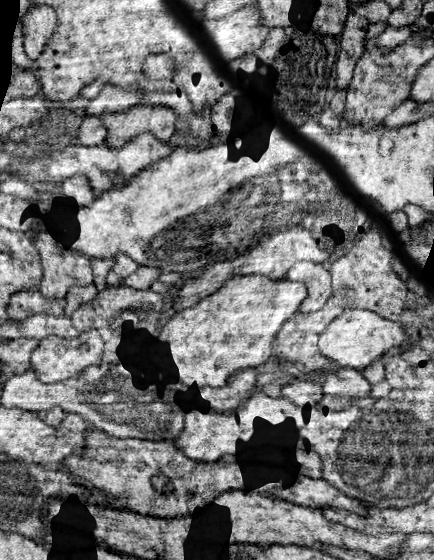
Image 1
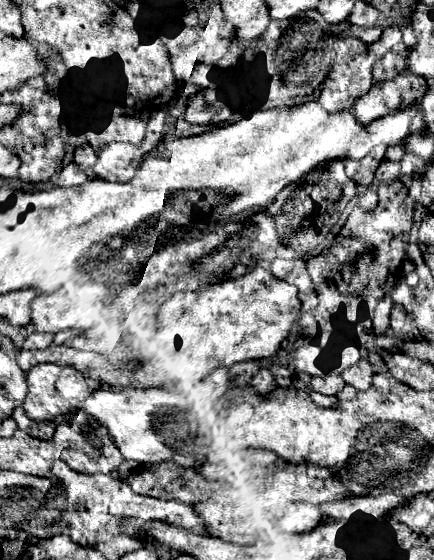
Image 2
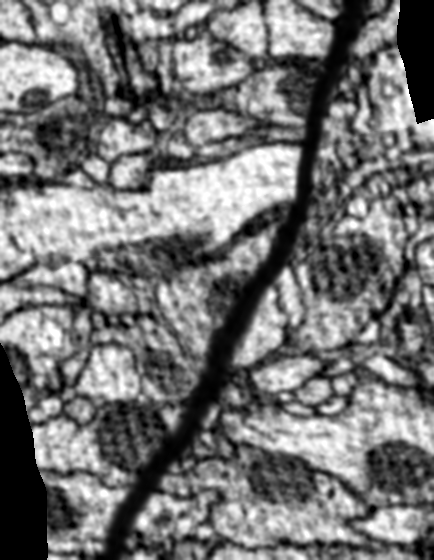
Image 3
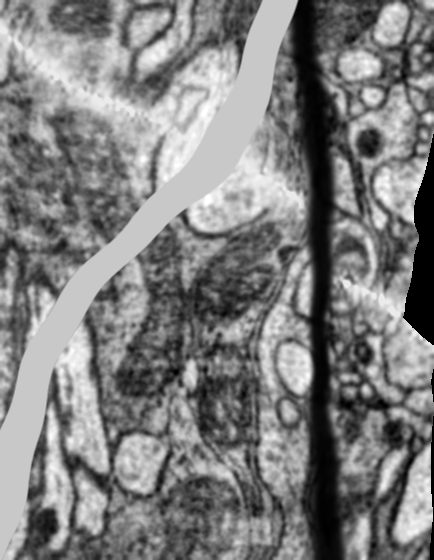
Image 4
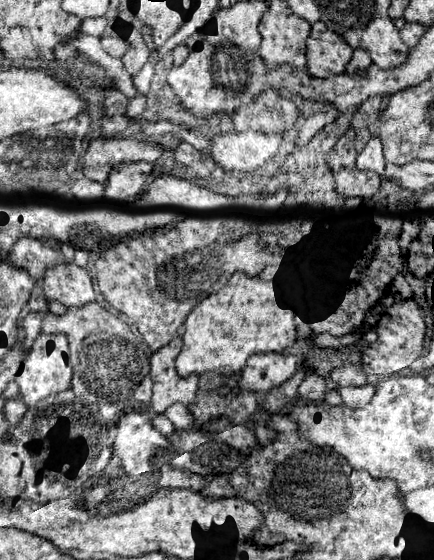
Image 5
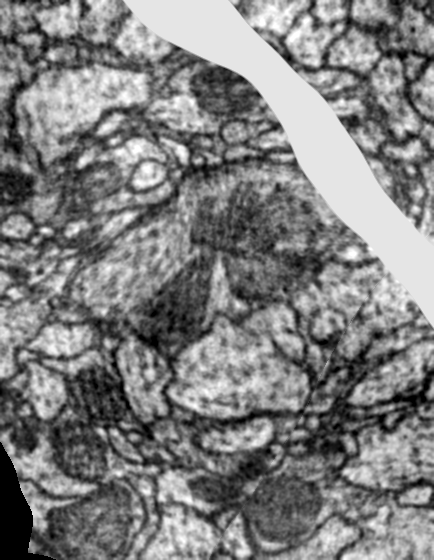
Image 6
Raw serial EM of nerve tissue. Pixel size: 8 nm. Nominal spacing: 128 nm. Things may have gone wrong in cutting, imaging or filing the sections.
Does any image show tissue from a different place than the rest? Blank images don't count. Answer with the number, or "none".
4

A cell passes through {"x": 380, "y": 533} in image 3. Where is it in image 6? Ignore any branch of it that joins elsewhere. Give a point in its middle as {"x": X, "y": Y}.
{"x": 420, "y": 495}

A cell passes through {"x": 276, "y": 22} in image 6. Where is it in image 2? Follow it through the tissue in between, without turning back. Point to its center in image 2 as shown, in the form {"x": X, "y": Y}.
{"x": 244, "y": 9}

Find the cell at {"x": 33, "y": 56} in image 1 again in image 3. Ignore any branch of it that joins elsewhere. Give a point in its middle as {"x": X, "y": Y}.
{"x": 13, "y": 22}

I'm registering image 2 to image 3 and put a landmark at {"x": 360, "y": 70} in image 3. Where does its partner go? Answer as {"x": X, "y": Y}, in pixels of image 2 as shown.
{"x": 395, "y": 55}

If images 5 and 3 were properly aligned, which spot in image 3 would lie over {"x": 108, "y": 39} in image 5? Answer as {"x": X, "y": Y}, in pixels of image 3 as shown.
{"x": 124, "y": 23}

